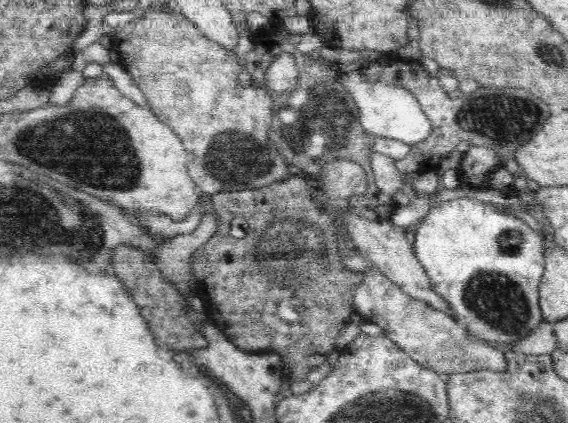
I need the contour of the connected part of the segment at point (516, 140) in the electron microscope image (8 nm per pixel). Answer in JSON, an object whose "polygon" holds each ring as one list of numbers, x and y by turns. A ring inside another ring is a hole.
{"polygon":[[402,59,402,61,398,61,398,63,394,61,394,63,384,63,384,65,380,65,380,63,374,61,365,65,365,69,364,78,366,82,384,82,386,84,392,84,392,86,403,86,406,90,410,91,412,95,416,96,422,111,431,122,433,128,431,135,422,142,410,145,406,157,395,160,395,166,398,171,404,175,406,175,406,173,422,174,433,171,440,164,440,161,449,157,454,149,456,149,456,145,460,145,462,141,468,141,471,145,475,146,488,146,491,149,500,147,500,149,515,152,526,142,532,140,532,137,542,129,542,125,546,123,548,117,551,117,548,104,534,97,534,95,524,89,512,89,510,86,505,87,505,89,500,89,500,87,496,86,478,86,475,93,468,95,460,94,456,100,450,99,449,93,440,85,438,77,434,78,428,76,418,60,406,61]]}

